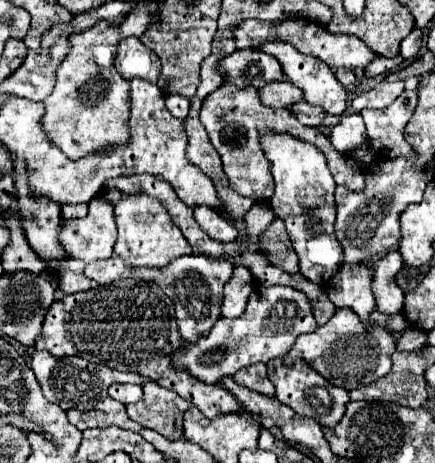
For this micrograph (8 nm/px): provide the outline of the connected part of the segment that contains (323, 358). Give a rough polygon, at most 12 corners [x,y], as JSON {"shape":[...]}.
{"shape":[[353,310],[301,334],[283,362],[303,360],[345,390],[391,370],[395,336]]}

